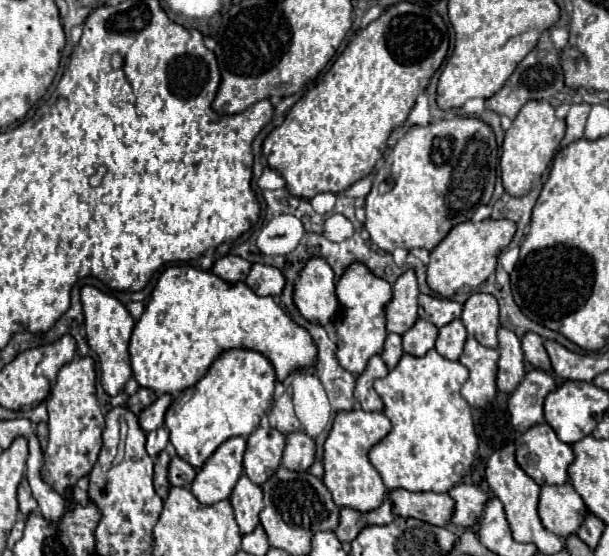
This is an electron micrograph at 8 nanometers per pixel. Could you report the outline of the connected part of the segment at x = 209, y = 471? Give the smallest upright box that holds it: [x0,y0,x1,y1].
[192,438,246,506]

